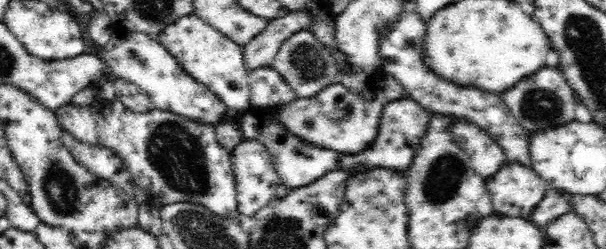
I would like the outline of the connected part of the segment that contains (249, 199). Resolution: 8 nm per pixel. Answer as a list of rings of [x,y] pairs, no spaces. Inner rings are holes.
[[[243,139],[242,143],[236,145],[230,152],[235,176],[238,212],[242,217],[253,216],[276,199],[275,186],[280,184],[281,180],[275,171],[274,164],[272,164],[272,157],[263,143]]]

